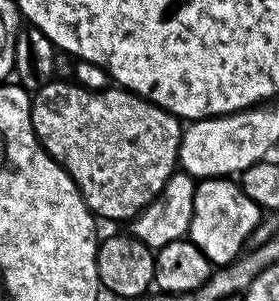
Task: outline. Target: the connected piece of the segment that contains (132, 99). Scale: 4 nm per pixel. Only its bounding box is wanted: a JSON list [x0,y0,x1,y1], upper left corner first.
[30,80,183,219]

